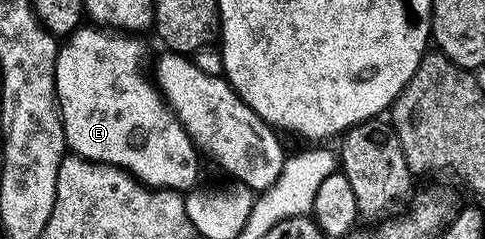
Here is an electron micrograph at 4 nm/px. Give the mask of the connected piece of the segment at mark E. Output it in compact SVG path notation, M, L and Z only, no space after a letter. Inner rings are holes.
M84 24L79 30L75 30L73 34L63 39L62 45L56 51L56 101L60 108L60 119L64 125L64 145L75 157L85 158L91 162L105 162L108 166L117 166L118 169L125 170L145 186L152 187L153 190L187 192L197 185L196 177L200 174L199 160L201 159L198 157L192 137L184 131L184 125L177 120L176 113L164 101L164 96L157 90L155 81L151 77L143 78L140 75L140 69L144 66L144 46L136 38L139 37L128 32L105 32L95 25Z

